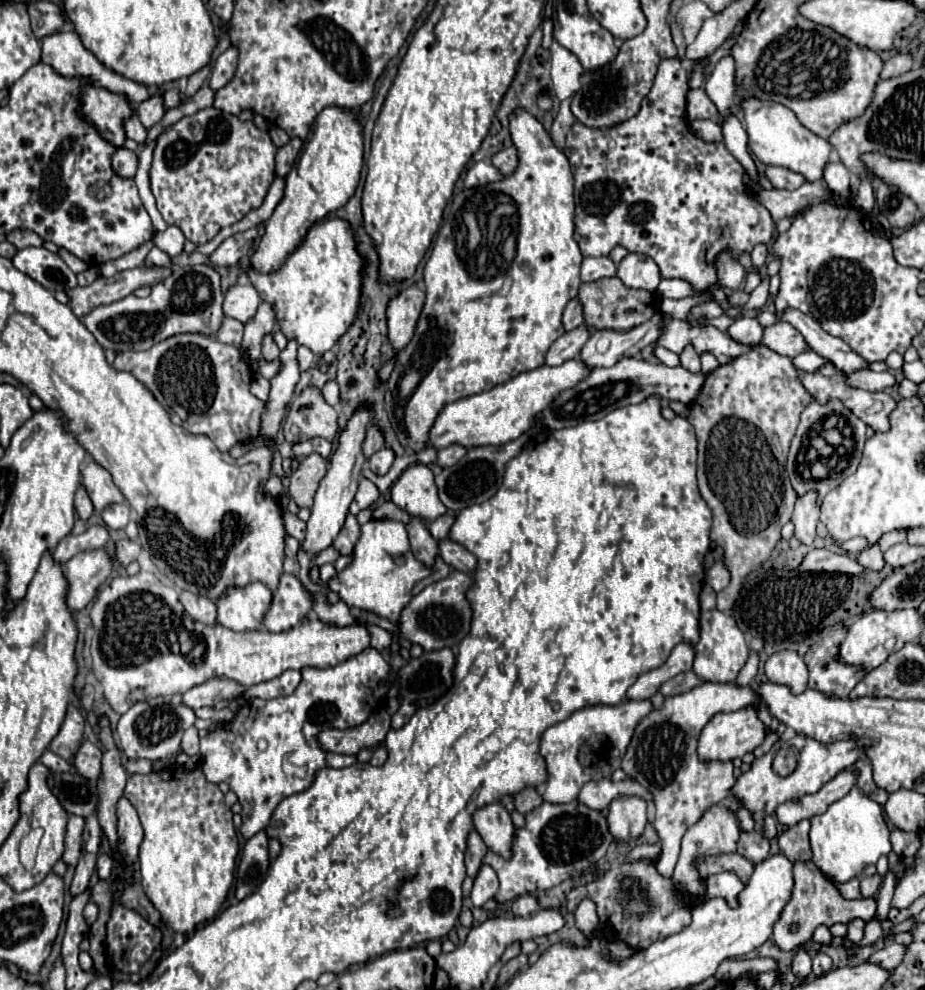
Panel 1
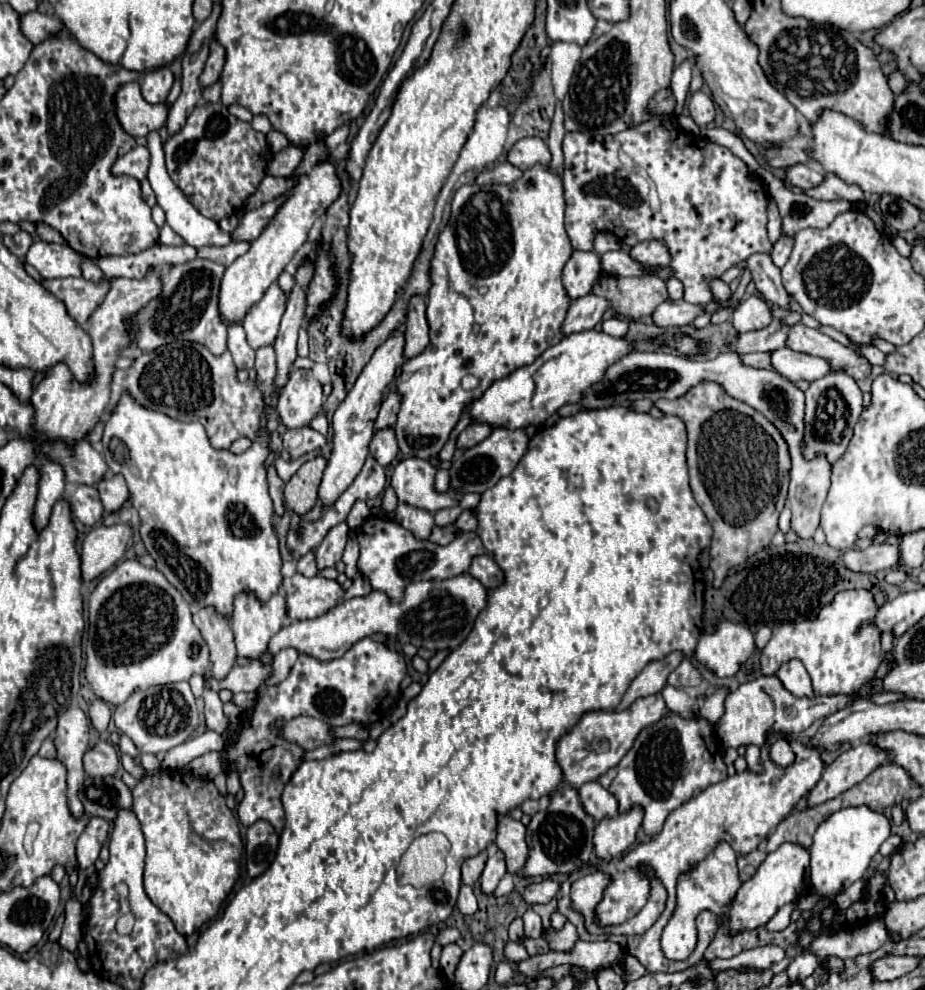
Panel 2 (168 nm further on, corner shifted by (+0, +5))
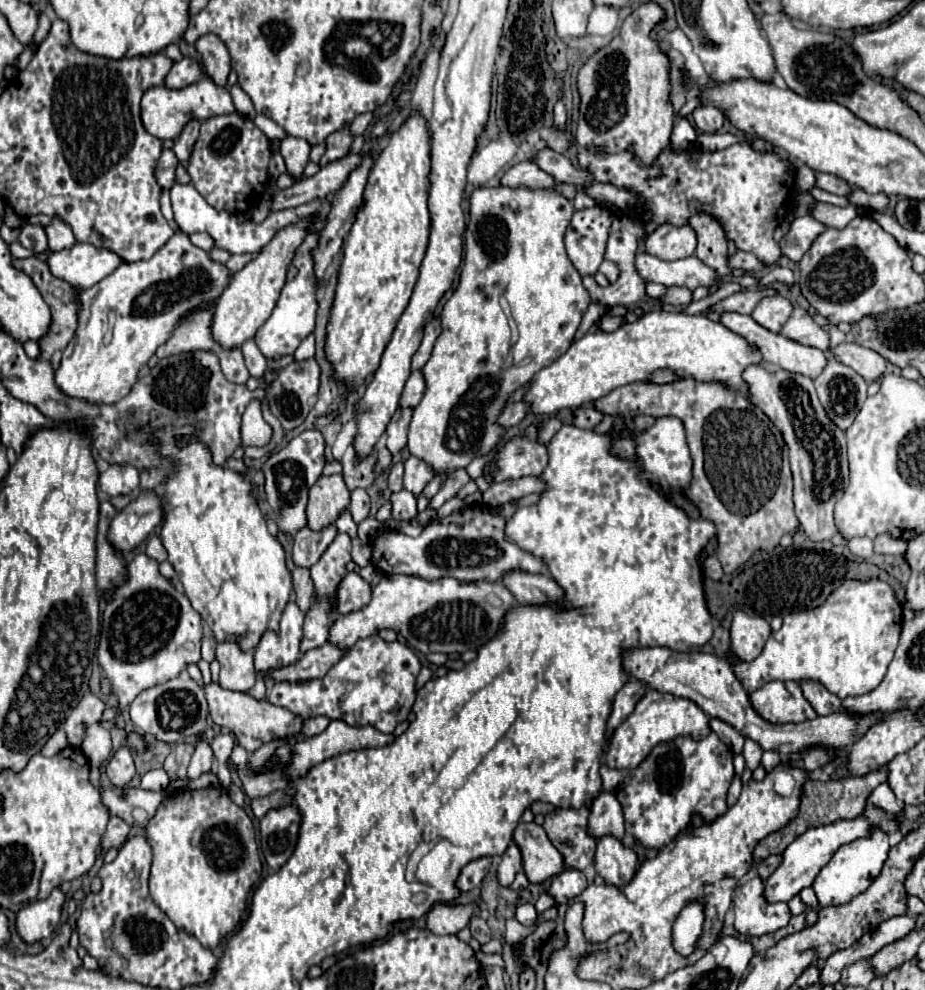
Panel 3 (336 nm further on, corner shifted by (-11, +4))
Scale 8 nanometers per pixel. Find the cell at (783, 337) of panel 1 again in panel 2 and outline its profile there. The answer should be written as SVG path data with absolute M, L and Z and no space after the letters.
M802 322L790 326L786 336L786 346L796 352L806 352L812 356L820 356L832 364L832 368L846 372L854 380L864 380L870 374L870 362L820 330L808 328Z

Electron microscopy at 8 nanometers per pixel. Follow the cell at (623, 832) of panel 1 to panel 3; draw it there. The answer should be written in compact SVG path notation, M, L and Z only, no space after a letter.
M607 835L597 843L595 871L607 885L627 885L637 869L637 855L619 839Z

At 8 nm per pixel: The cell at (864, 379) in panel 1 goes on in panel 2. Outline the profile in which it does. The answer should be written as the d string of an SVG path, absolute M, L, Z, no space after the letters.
M778 348L772 352L772 366L776 368L776 372L780 372L782 376L786 376L788 380L818 380L832 370L830 362L818 356L810 356L810 354L802 354L802 352L794 352L790 348Z

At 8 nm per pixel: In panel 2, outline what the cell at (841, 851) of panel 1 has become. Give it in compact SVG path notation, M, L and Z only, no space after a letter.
M848 806L830 814L820 822L814 844L810 848L810 882L820 896L832 896L846 890L856 880L864 878L866 868L874 854L878 854L880 844L890 836L890 820L870 810L868 806Z

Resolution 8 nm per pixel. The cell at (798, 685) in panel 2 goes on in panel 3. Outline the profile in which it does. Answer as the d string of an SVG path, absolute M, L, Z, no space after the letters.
M805 681L801 683L801 689L805 693L805 699L813 705L817 715L831 715L841 709L841 699L833 693L829 693L821 683L817 681Z

